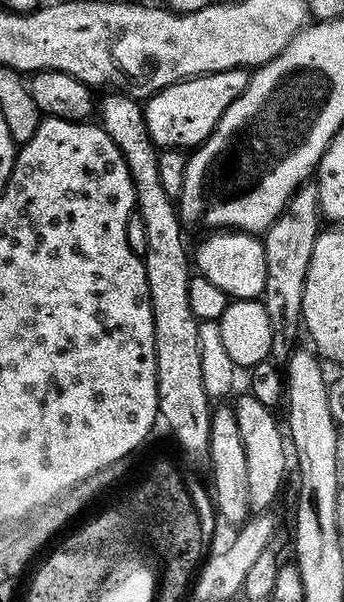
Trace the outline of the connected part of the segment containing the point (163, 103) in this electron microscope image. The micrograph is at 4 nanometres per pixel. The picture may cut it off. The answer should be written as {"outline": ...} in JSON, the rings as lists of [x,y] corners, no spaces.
{"outline":[[[225,70],[201,74],[198,78],[185,78],[182,82],[158,90],[145,99],[146,127],[155,146],[159,148],[197,148],[216,128],[220,116],[228,112],[228,104],[244,92],[250,83],[251,71]]]}

